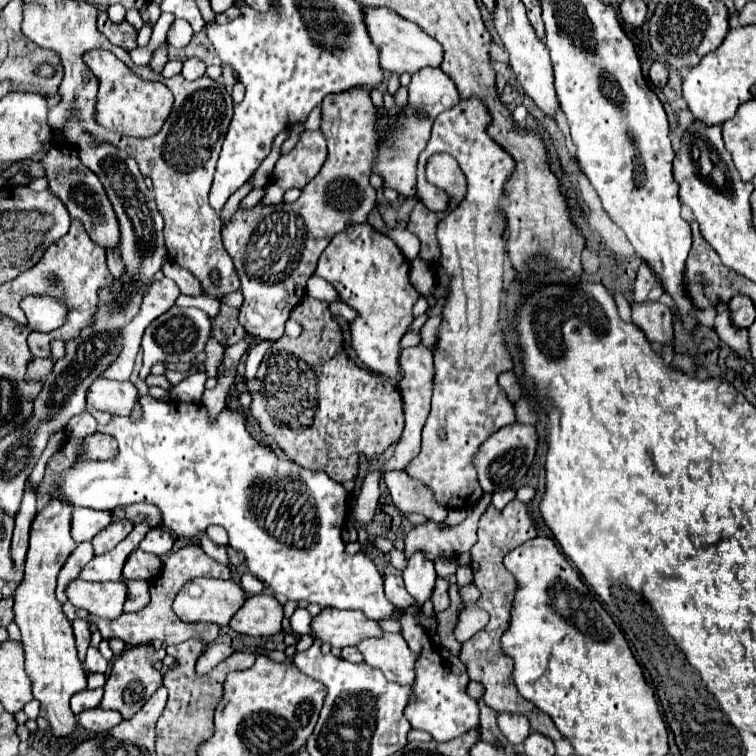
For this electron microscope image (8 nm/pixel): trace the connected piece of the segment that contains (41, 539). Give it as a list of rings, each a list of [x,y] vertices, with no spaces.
[[[50,499],[48,505],[36,515],[30,529],[30,549],[26,555],[24,581],[16,589],[14,597],[14,621],[22,633],[22,645],[26,653],[26,675],[32,679],[34,699],[40,701],[40,717],[50,723],[54,737],[72,735],[76,729],[76,715],[70,711],[70,697],[86,689],[86,673],[78,661],[72,625],[62,613],[54,589],[56,577],[70,553],[76,549],[76,541],[70,535],[72,507],[62,499]]]

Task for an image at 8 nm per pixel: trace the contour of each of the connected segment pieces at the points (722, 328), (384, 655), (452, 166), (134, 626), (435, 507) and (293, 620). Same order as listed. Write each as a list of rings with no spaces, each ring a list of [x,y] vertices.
[[[718,303],[716,311],[718,311],[718,315],[716,315],[714,331],[718,333],[720,341],[724,341],[740,359],[744,359],[750,353],[748,331],[732,325],[732,321],[730,321],[730,309],[728,309],[726,303]]]
[[[384,633],[382,639],[368,639],[358,643],[364,661],[372,667],[378,667],[388,681],[398,685],[414,683],[414,663],[416,653],[410,651],[402,635]]]
[[[438,153],[436,157],[432,157],[426,165],[426,179],[430,183],[434,183],[436,187],[444,189],[446,193],[452,195],[454,205],[458,205],[464,195],[466,195],[466,177],[460,171],[458,163],[448,157],[446,153]]]
[[[186,545],[174,553],[170,553],[164,559],[164,567],[162,567],[162,575],[156,577],[156,581],[150,581],[150,595],[152,601],[150,605],[146,605],[146,609],[138,611],[138,613],[124,613],[122,617],[118,617],[118,621],[102,621],[96,617],[88,617],[90,623],[94,623],[102,635],[102,639],[112,639],[118,637],[122,639],[126,645],[134,647],[140,643],[152,643],[152,641],[162,641],[164,645],[168,643],[184,643],[188,639],[200,639],[202,643],[210,645],[216,641],[220,627],[214,623],[184,623],[180,617],[174,615],[172,611],[172,601],[176,597],[176,593],[182,589],[182,585],[186,585],[188,581],[196,579],[196,577],[212,577],[212,579],[230,579],[230,569],[214,559],[210,559],[200,545]]]
[[[386,471],[384,481],[392,495],[394,505],[400,511],[422,513],[434,523],[440,523],[446,519],[448,511],[434,499],[432,489],[422,485],[422,481],[412,479],[406,471]]]
[[[296,609],[294,611],[294,615],[290,617],[290,625],[292,625],[292,629],[296,631],[296,633],[300,633],[300,635],[310,635],[312,637],[312,615],[306,611],[306,609]]]

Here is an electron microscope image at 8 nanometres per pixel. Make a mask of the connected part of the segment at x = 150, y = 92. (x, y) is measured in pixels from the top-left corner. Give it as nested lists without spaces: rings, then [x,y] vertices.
[[[94,49],[90,53],[85,53],[84,63],[100,79],[100,91],[96,101],[98,125],[102,125],[108,131],[116,131],[124,137],[136,137],[136,139],[152,137],[162,129],[174,103],[172,93],[164,85],[142,81],[122,61],[118,61],[114,55],[106,51]]]

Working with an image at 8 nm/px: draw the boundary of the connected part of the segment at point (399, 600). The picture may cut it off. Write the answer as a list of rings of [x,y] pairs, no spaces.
[[[388,575],[384,579],[384,589],[386,589],[386,597],[400,609],[408,609],[414,605],[414,599],[408,595],[404,581],[400,575]]]

